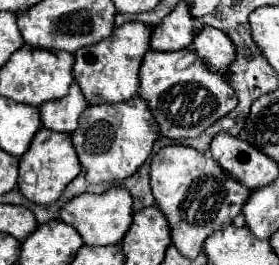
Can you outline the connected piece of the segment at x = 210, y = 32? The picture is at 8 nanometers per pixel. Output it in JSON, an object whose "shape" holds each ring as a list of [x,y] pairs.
{"shape":[[[204,26],[194,42],[192,42],[194,52],[198,54],[198,58],[202,58],[202,62],[206,62],[208,70],[212,72],[220,72],[224,68],[230,66],[230,62],[234,60],[234,44],[232,40],[218,28],[212,26]]]}

